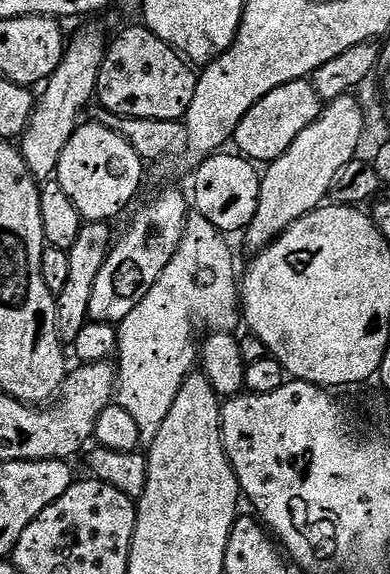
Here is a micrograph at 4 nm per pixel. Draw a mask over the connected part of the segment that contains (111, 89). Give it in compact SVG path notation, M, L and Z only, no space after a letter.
M139 26L109 41L98 75L96 100L117 116L181 121L192 106L197 85L195 69L176 49L168 47L149 28Z

